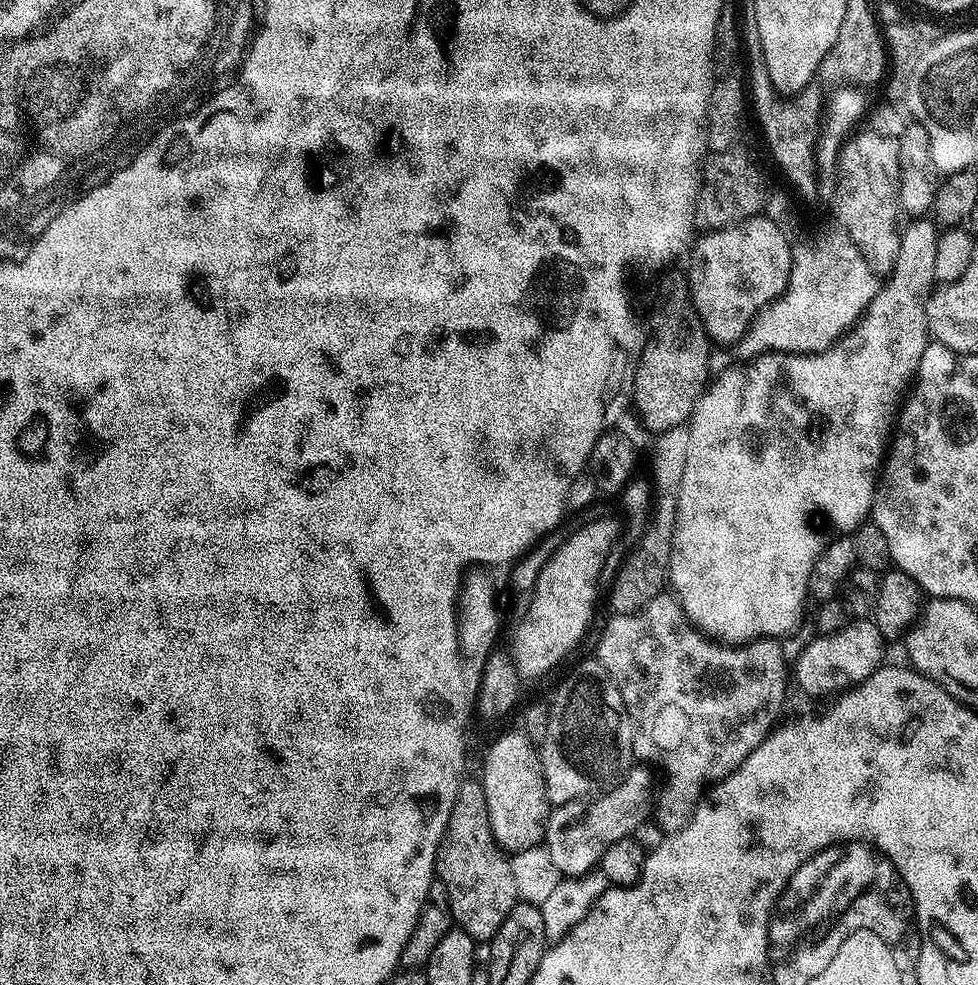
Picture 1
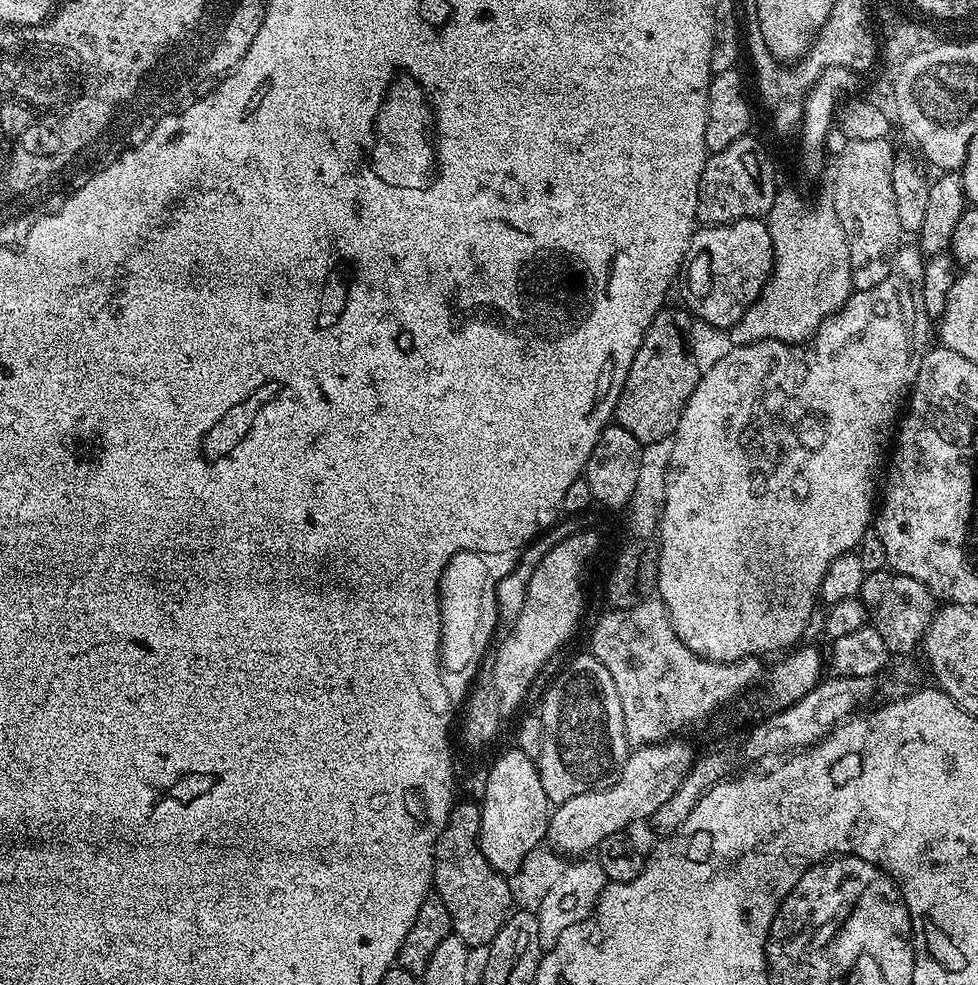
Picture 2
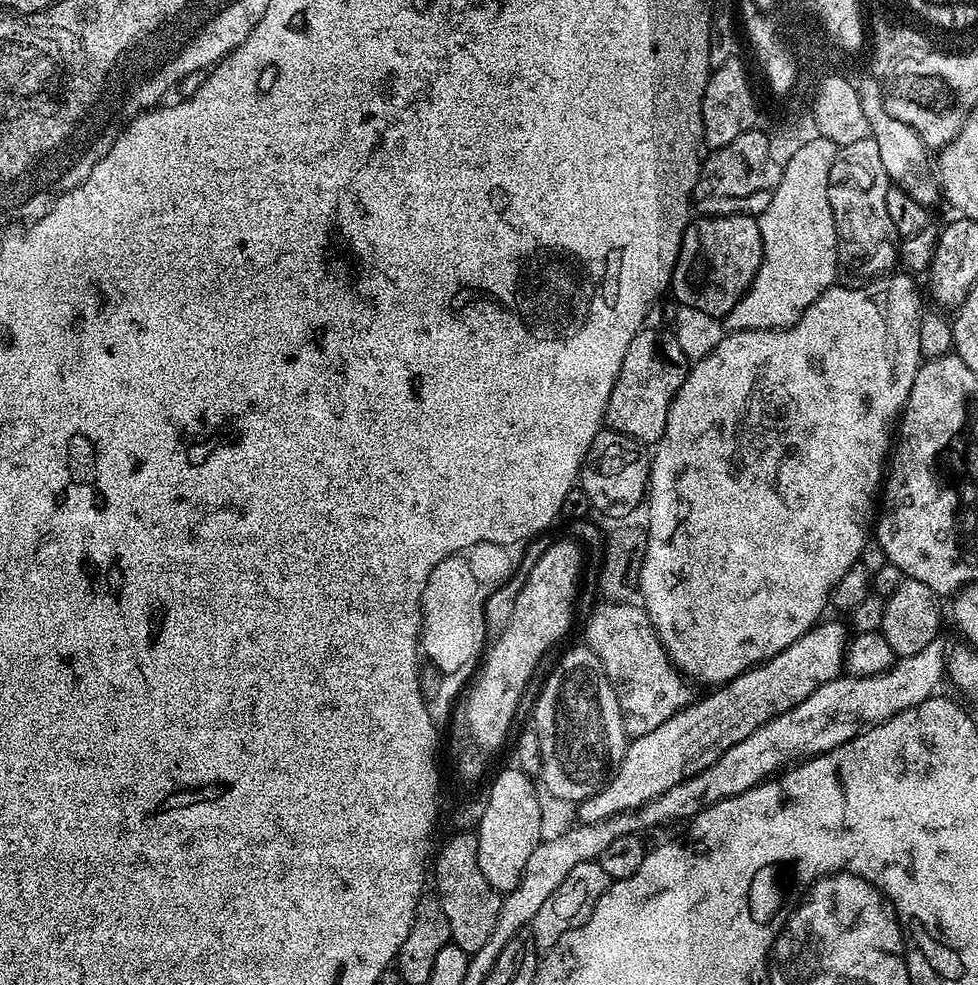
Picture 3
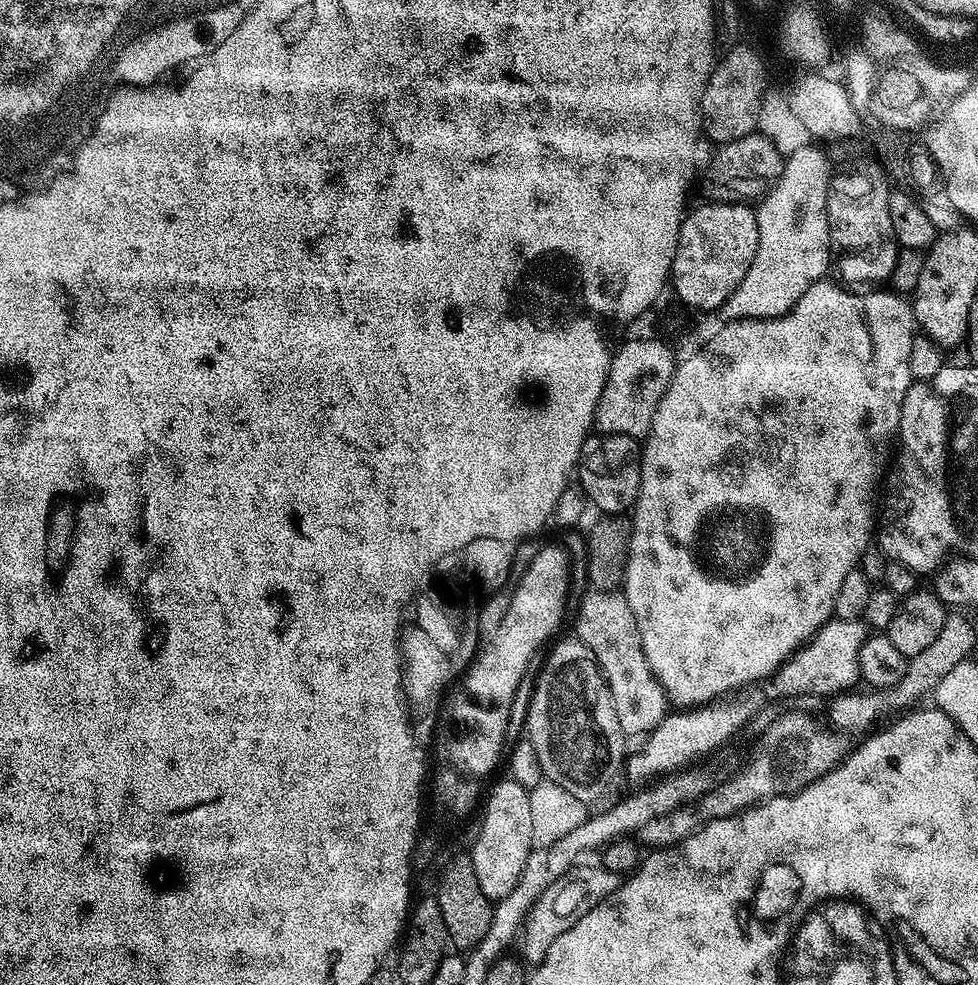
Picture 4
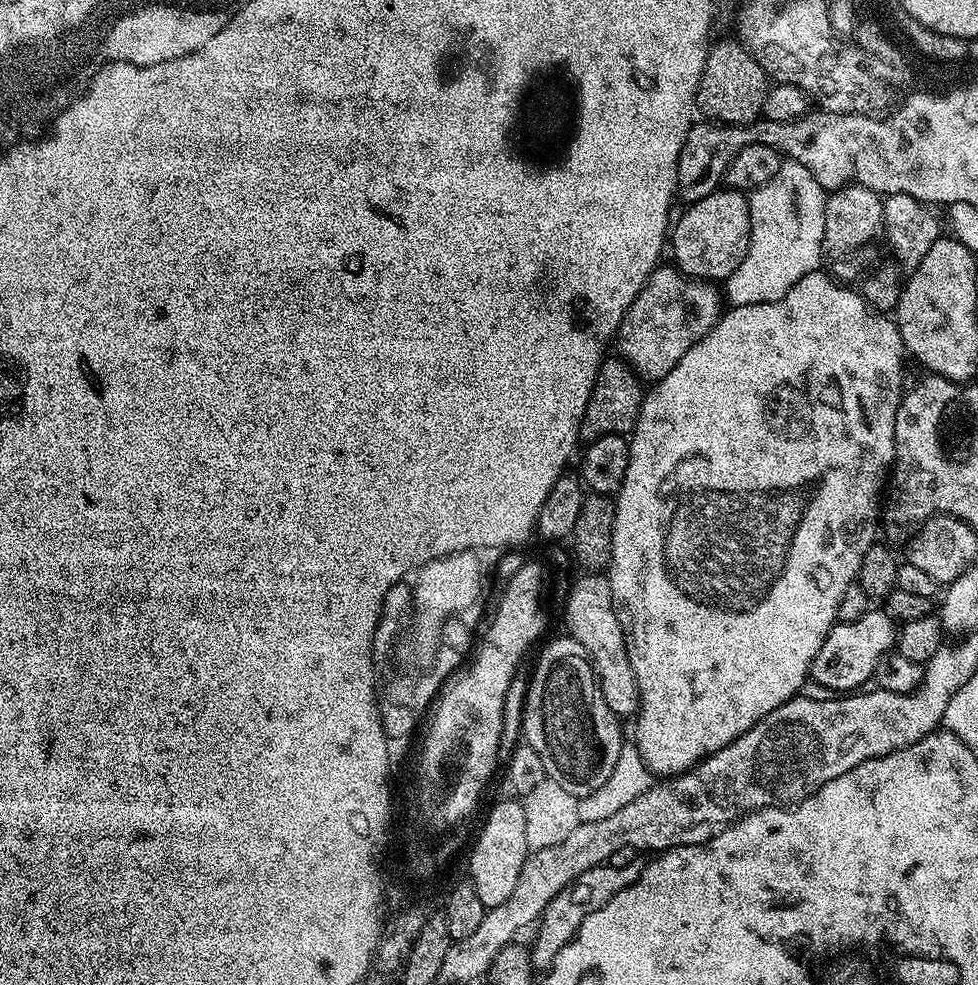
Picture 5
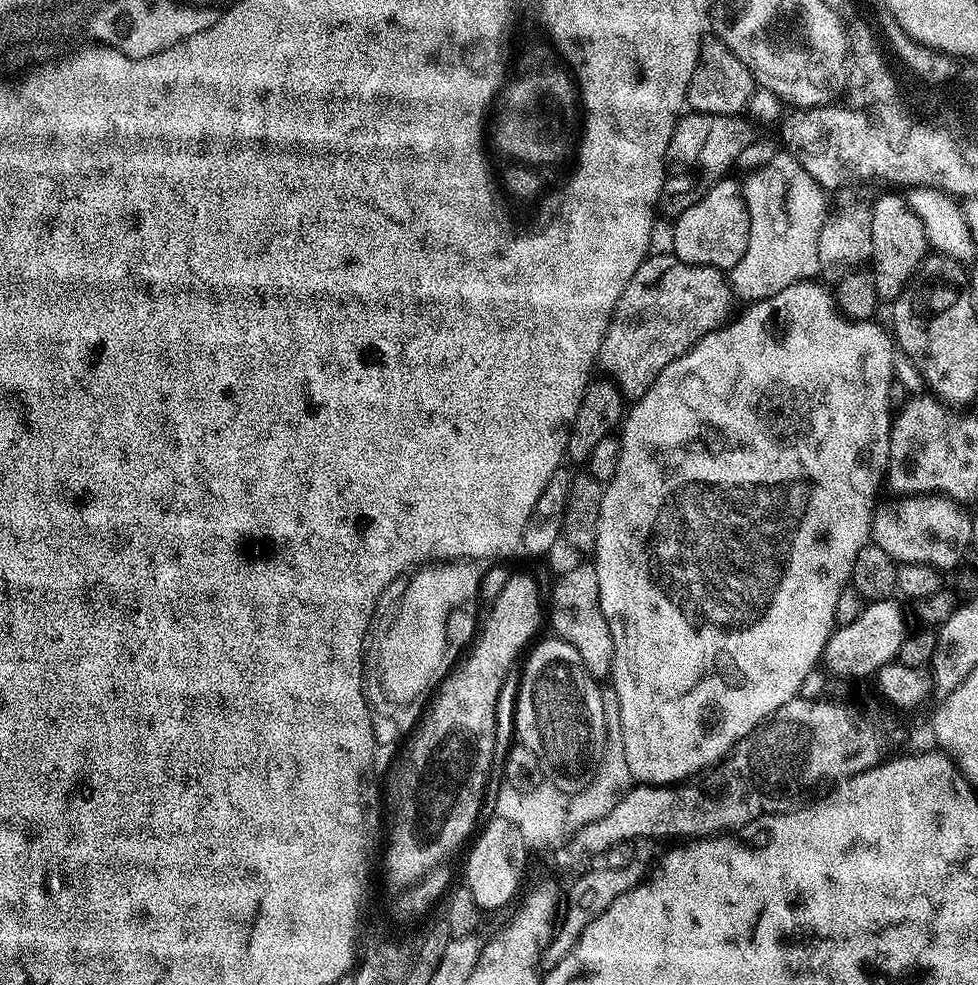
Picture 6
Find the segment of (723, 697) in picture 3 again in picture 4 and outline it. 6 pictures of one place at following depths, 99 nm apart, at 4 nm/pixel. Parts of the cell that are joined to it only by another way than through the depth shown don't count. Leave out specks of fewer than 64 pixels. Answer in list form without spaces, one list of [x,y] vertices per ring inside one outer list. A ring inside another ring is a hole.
[[[831,619],[816,631],[807,644],[796,649],[771,677],[770,684],[776,687],[780,696],[828,696],[844,694],[860,680],[858,656],[868,639],[869,629],[864,629],[865,621]],[[714,702],[693,710],[676,710],[665,715],[653,732],[647,733],[644,745],[626,760],[627,771],[636,776],[668,774],[681,769],[691,759],[720,748],[740,728],[740,720],[728,702]],[[673,715],[673,716],[672,716]],[[648,740],[648,741],[647,741]],[[660,772],[660,773],[658,773]]]

